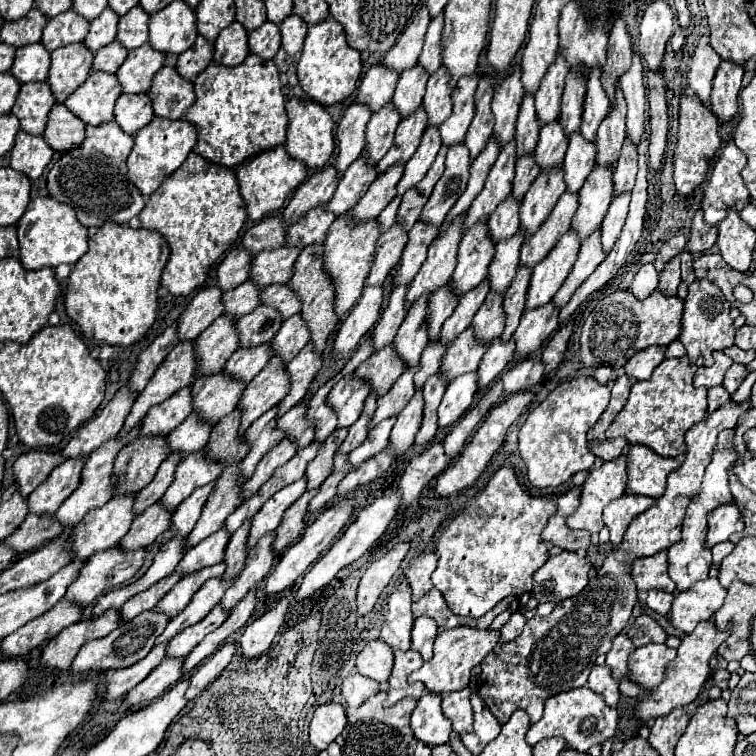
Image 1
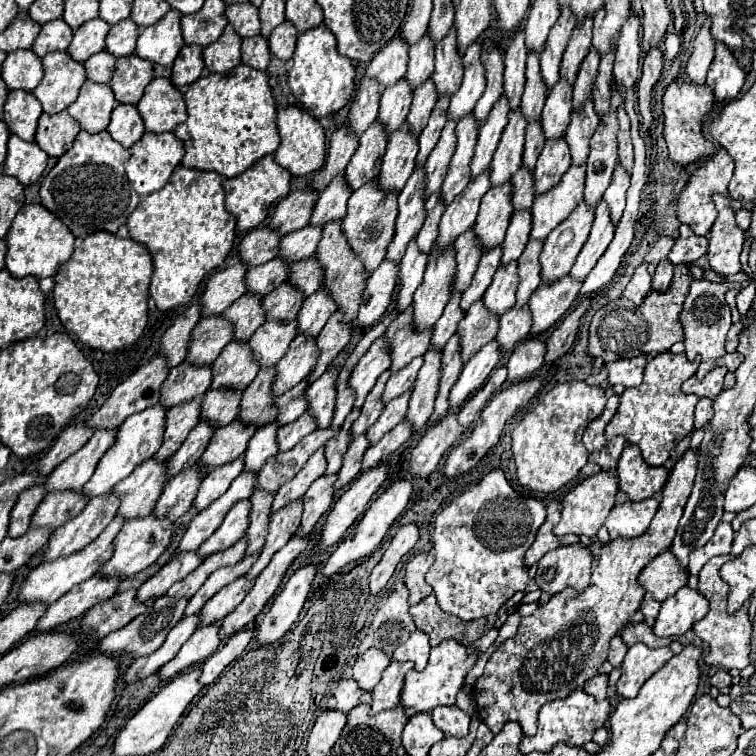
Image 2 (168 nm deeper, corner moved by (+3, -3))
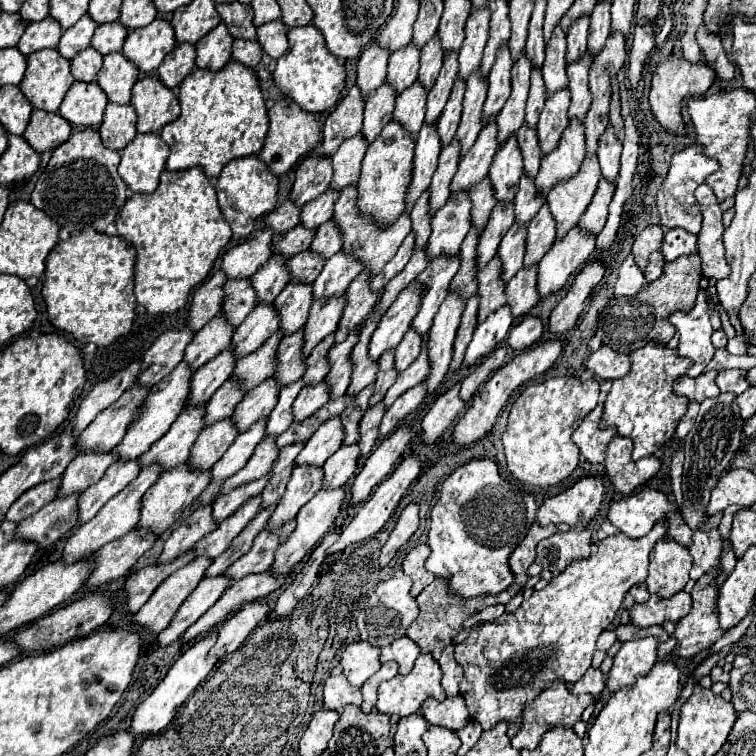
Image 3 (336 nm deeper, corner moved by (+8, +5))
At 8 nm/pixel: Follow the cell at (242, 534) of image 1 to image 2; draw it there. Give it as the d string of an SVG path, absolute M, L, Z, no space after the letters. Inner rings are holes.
M259 490L249 500L251 500L251 514L249 514L249 528L245 532L245 536L247 536L245 556L261 550L261 546L263 546L263 540L267 536L269 508L273 502L273 494Z

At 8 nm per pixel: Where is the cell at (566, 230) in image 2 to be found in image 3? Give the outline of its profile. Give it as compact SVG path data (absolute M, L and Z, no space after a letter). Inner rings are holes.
M586 156L576 176L554 184L548 194L548 206L558 224L556 240L566 236L566 232L580 222L580 216L596 192L600 176L602 174L596 156Z

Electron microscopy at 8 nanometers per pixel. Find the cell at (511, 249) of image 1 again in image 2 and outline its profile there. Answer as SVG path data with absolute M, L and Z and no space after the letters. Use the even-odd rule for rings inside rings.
M523 210L523 212L515 212L511 222L509 222L509 228L507 228L507 236L501 244L503 248L503 256L501 256L501 266L507 266L511 262L515 262L525 244L527 244L527 236L529 236L529 230L531 230L531 212L529 210Z

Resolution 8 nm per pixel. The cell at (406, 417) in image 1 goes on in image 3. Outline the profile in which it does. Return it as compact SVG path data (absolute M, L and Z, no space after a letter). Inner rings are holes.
M448 294L434 316L434 324L430 328L430 338L428 338L428 356L432 364L432 372L426 378L428 392L434 392L436 386L442 382L444 374L448 372L452 360L452 344L456 338L456 330L460 326L464 306L466 300L462 300L462 296Z

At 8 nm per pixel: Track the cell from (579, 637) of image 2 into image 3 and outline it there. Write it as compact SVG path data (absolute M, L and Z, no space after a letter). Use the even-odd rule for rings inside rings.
M656 524L654 530L652 530L650 534L646 534L644 538L632 540L632 538L622 536L622 534L604 538L604 540L598 544L598 550L596 550L594 554L590 554L590 556L584 558L584 560L574 560L574 564L570 564L562 574L558 574L556 578L552 578L542 590L534 590L534 594L532 594L528 600L524 600L518 610L514 610L514 612L510 612L510 614L504 612L500 618L496 618L496 620L492 620L492 622L484 622L484 624L480 624L478 628L470 630L468 638L466 638L462 644L458 644L456 650L454 650L454 658L456 658L456 662L458 662L458 664L462 666L462 670L464 670L462 680L460 680L460 696L464 696L464 700L466 700L470 718L476 720L484 730L490 730L490 728L492 728L494 724L498 724L498 722L506 722L506 724L508 724L508 736L512 738L512 736L518 732L518 724L520 724L518 720L520 720L522 704L524 704L524 702L534 700L534 698L536 698L542 690L546 690L556 678L562 678L566 684L574 684L580 676L584 676L584 672L586 672L586 670L590 668L590 664L592 664L592 654L594 654L594 650L596 650L596 640L598 640L598 636L612 624L618 608L622 606L622 600L624 600L626 592L628 592L634 584L646 580L646 576L648 576L648 554L650 554L650 550L652 550L652 546L664 536L664 532L666 532L664 524Z

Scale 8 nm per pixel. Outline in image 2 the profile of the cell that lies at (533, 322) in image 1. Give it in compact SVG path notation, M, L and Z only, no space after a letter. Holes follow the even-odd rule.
M569 276L557 280L551 286L539 286L529 298L529 310L533 316L531 336L539 336L555 326L565 312L573 306L575 296L581 288L581 282L571 280Z

